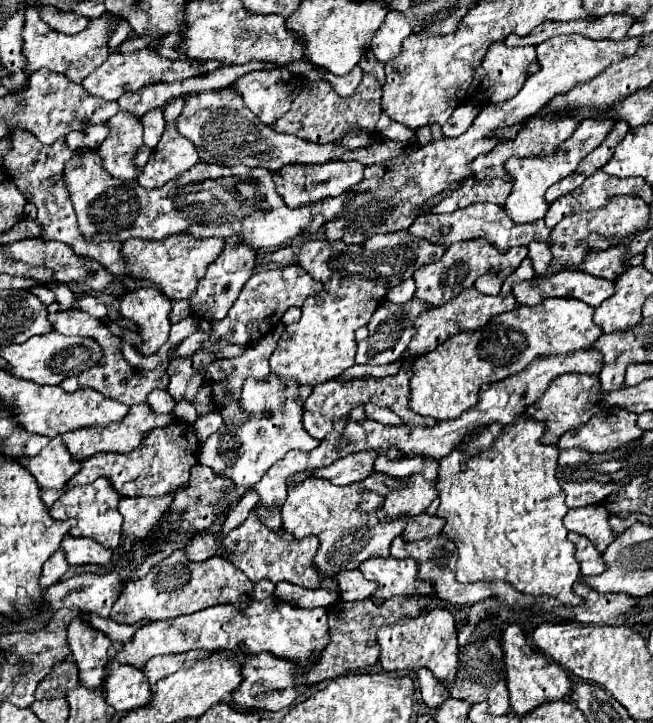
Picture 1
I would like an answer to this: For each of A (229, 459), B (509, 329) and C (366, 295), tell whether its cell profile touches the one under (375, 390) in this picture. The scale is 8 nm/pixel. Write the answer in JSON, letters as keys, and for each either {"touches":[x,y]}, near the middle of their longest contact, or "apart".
{"A":{"touches":[304,427]},"B":{"touches":[410,397]},"C":{"touches":[324,381]}}

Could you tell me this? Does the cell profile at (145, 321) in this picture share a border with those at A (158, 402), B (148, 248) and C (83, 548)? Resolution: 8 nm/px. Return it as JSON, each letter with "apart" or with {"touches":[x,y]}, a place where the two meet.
{"A":"apart","B":{"touches":[165,295]},"C":"apart"}

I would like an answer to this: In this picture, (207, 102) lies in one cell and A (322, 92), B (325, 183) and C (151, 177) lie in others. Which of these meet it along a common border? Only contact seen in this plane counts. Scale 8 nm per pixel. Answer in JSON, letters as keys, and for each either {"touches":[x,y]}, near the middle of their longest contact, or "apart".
{"A":{"touches":[299,137]},"B":{"touches":[322,162]},"C":{"touches":[182,134]}}

